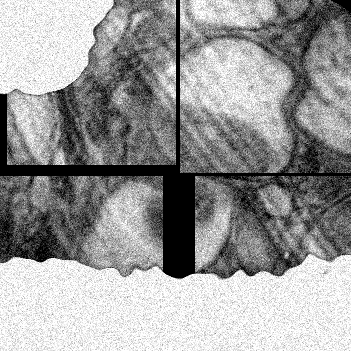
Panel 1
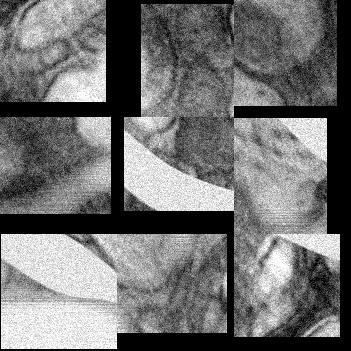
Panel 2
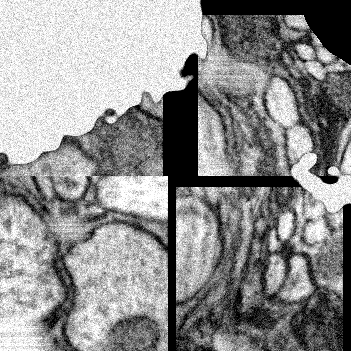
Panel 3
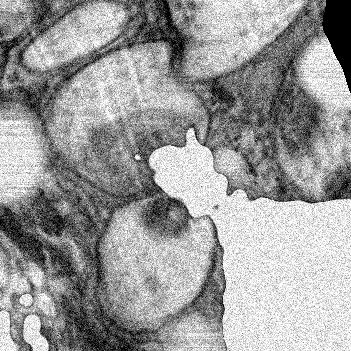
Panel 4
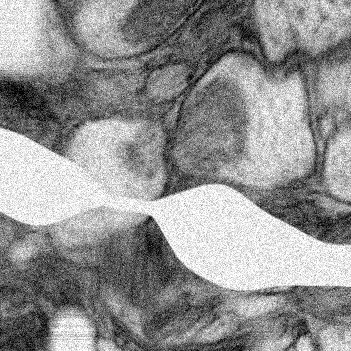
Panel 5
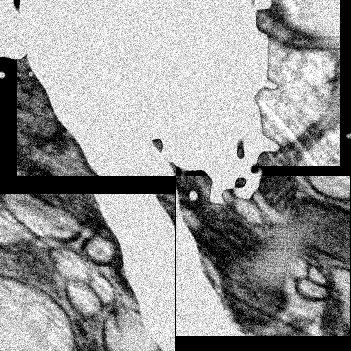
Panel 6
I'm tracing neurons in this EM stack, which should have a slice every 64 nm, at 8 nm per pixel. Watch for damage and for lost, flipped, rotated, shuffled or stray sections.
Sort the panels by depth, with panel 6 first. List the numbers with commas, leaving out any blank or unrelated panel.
6, 3, 2, 5, 1, 4

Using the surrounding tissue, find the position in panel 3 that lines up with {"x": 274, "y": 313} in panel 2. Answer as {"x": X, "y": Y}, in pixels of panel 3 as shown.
{"x": 305, "y": 134}

